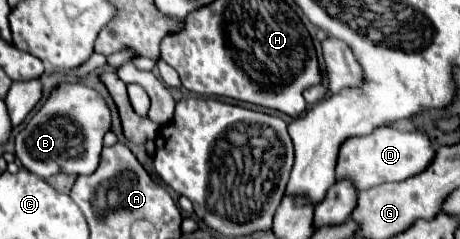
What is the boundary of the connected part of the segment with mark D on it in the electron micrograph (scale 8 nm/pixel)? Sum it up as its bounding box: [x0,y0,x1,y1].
[335,126,433,190]

